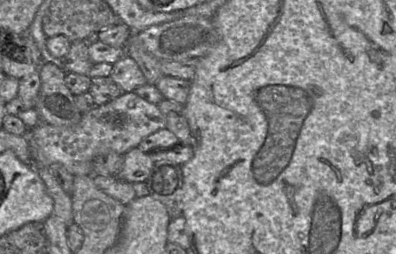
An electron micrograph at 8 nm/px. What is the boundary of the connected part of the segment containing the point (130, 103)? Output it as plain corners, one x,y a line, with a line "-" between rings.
135,92
123,93
120,97
83,113
80,122
74,126
61,127
46,123
39,123
25,134
31,152
32,164
35,166
50,166
53,163
63,165
73,176
93,175
93,161
103,153
114,151
125,155
129,150
137,147
147,136
166,127
166,117
159,107
138,96

